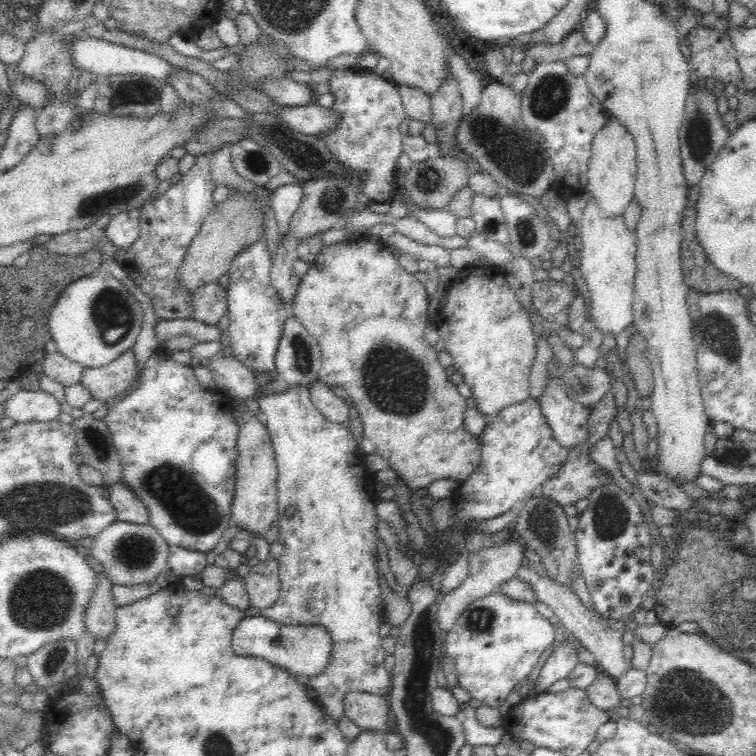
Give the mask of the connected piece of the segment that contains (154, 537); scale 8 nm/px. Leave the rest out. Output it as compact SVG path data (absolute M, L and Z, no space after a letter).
M116 520L110 526L103 528L94 538L90 549L92 557L95 558L113 585L134 586L138 584L156 582L160 573L167 571L167 561L169 558L169 544L167 540L150 523L132 524L121 520Z

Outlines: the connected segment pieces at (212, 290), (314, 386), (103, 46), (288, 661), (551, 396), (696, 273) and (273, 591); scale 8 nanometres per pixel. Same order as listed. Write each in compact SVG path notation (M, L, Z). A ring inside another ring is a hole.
M218 281L199 286L193 294L192 305L194 314L192 319L208 325L216 325L227 312L227 288L223 288Z
M317 379L308 386L314 406L328 419L347 426L350 422L349 402L338 397L331 387Z
M96 37L74 38L72 40L72 57L74 57L74 67L79 72L86 70L91 74L96 73L99 79L110 75L136 74L154 78L168 85L168 75L174 74L174 66L155 54L124 45L117 45Z
M263 615L248 616L240 622L233 632L231 641L234 653L240 656L260 657L276 665L277 668L287 670L291 676L312 675L321 673L331 657L332 643L330 635L324 627L286 626L280 625Z
M548 378L542 396L537 399L546 422L552 427L552 436L570 450L587 440L587 418L590 407L574 402L561 382Z
M687 202L682 218L681 267L683 283L698 292L718 293L720 291L738 291L739 280L720 272L705 255L704 249L697 241L695 233L697 211Z
M269 555L264 562L252 562L250 573L242 582L252 607L263 611L274 606L281 594L278 560Z

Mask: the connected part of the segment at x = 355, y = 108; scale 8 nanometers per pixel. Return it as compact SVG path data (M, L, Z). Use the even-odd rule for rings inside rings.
M344 69L333 72L330 83L331 91L336 95L333 110L341 114L343 122L336 130L332 130L328 135L317 135L327 144L330 153L338 162L348 165L348 169L356 178L360 178L357 186L359 191L366 194L370 201L390 202L397 188L397 161L403 151L403 136L400 134L402 121L407 118L398 85L389 79L387 75L378 76L374 71L362 69Z

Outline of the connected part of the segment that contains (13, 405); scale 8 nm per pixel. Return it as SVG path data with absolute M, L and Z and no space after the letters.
M41 388L38 391L21 389L3 404L5 416L12 418L15 423L48 422L58 419L62 410L56 397Z

